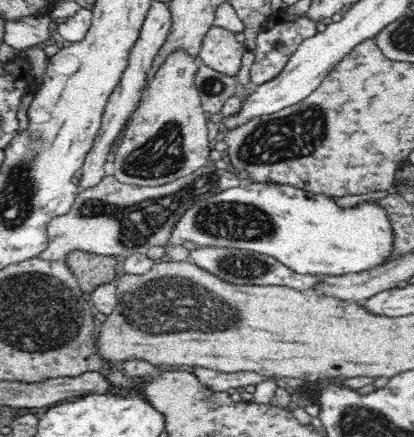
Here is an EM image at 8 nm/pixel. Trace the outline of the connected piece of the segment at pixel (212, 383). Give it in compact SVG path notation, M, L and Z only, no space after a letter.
M193 367L193 375L211 391L216 393L226 392L230 388L240 388L240 386L248 386L258 384L260 381L269 379L266 376L260 376L255 372L235 372L223 373L215 370L208 370L202 367Z

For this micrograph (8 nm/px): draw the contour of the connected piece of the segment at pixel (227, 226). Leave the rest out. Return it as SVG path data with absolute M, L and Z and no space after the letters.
M249 182L234 188L228 188L220 194L213 195L210 199L199 200L190 206L186 212L182 214L180 220L174 224L172 234L170 234L169 244L184 244L184 242L194 242L197 246L206 246L212 248L238 248L240 250L248 250L252 252L259 252L259 254L272 256L278 258L284 266L288 266L290 270L298 272L298 274L348 274L364 272L364 270L374 270L378 266L384 266L388 261L392 260L394 231L392 231L392 223L388 218L388 211L376 203L376 200L370 200L362 204L356 205L354 208L340 208L336 206L333 198L328 195L310 193L308 190L302 190L296 186L290 186L284 183L256 183Z

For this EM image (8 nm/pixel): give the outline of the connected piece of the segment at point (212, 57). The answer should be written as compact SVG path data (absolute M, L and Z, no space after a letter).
M213 26L205 34L198 58L200 64L226 76L236 77L240 70L242 54L247 49L244 43L236 40L234 32L219 26Z

